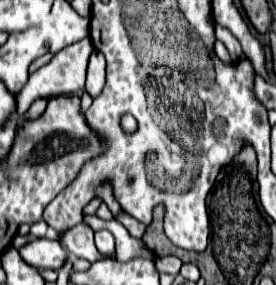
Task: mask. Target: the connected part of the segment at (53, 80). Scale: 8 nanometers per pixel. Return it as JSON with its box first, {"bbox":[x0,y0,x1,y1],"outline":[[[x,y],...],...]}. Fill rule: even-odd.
{"bbox":[18,37,94,115],"outline":[[[86,37],[86,39],[80,39],[80,43],[72,43],[70,47],[62,49],[58,55],[54,55],[54,59],[48,64],[40,67],[36,72],[30,75],[26,87],[18,93],[18,113],[22,115],[30,103],[38,97],[52,97],[52,95],[70,95],[70,93],[76,93],[80,89],[84,89],[84,81],[86,81],[86,65],[88,65],[88,57],[90,53],[94,51],[92,47],[92,41]]]}

